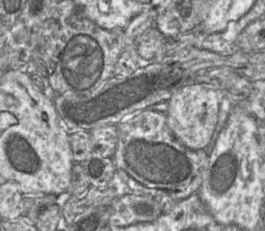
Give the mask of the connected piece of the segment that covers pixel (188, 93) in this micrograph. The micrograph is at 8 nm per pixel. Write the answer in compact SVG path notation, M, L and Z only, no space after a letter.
M187 84L175 92L168 101L167 125L172 134L191 150L204 150L209 144L218 122L218 92L201 84Z

